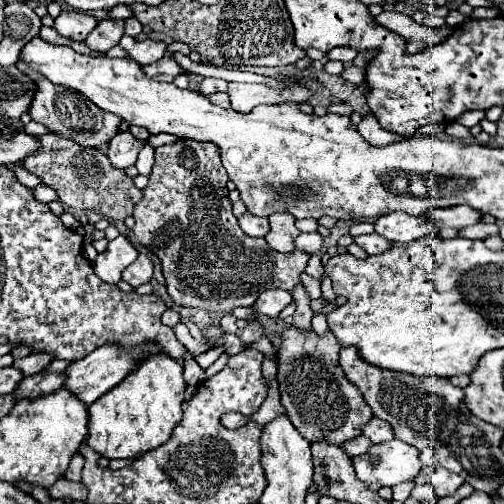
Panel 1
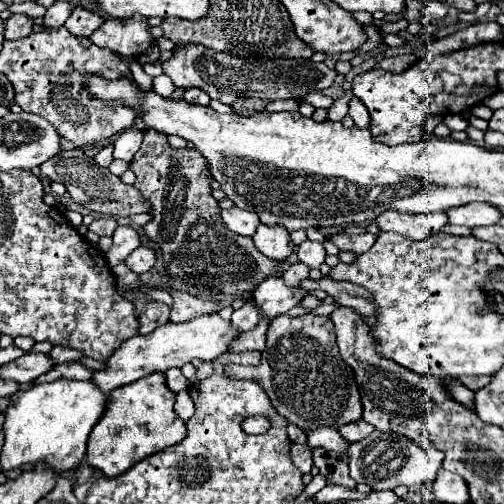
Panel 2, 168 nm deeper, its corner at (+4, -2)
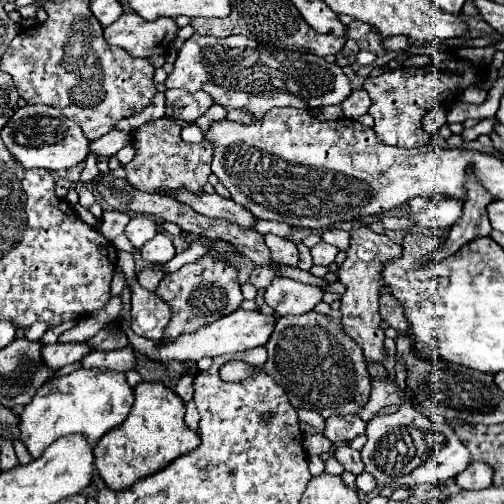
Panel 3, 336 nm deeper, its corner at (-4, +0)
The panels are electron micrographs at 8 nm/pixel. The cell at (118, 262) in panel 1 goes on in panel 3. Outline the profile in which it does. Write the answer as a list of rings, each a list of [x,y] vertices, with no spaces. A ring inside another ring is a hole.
[[[140,215],[132,217],[130,223],[128,223],[126,229],[124,229],[124,235],[132,241],[132,245],[134,245],[136,249],[140,249],[140,247],[142,247],[146,241],[150,241],[156,233],[158,233],[158,223],[156,223],[154,219],[150,219],[150,217],[140,217]]]

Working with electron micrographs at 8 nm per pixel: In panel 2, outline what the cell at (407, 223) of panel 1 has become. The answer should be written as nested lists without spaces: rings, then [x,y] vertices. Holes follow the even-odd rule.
[[[384,211],[376,219],[376,225],[380,231],[392,231],[412,241],[422,241],[424,237],[438,233],[446,225],[446,221],[448,221],[446,213],[410,215],[410,213],[400,213],[400,211]]]

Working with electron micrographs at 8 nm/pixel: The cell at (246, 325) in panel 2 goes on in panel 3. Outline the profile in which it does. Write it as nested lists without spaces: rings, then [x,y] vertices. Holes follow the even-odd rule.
[[[256,265],[252,275],[250,275],[250,283],[254,287],[258,287],[258,297],[256,297],[256,303],[262,305],[264,303],[264,289],[270,285],[270,281],[276,277],[276,273],[272,269],[266,269],[266,267],[260,267]]]

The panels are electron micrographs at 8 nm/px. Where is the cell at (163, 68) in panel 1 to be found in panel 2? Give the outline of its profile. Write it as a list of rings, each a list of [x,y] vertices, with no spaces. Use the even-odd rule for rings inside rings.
[[[202,45],[176,49],[174,57],[160,65],[176,87],[200,87],[212,99],[226,105],[232,105],[238,97],[260,97],[268,101],[302,99],[308,91],[322,91],[330,87],[338,75],[324,63],[312,63],[310,59],[240,59]]]

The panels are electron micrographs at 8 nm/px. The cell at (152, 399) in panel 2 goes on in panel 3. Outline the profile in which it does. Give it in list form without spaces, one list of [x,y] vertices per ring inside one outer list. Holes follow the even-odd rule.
[[[140,383],[134,387],[134,405],[120,427],[106,433],[94,447],[94,465],[106,487],[128,489],[132,483],[158,473],[180,455],[194,451],[200,445],[200,435],[186,427],[186,407],[182,399],[162,383]]]

